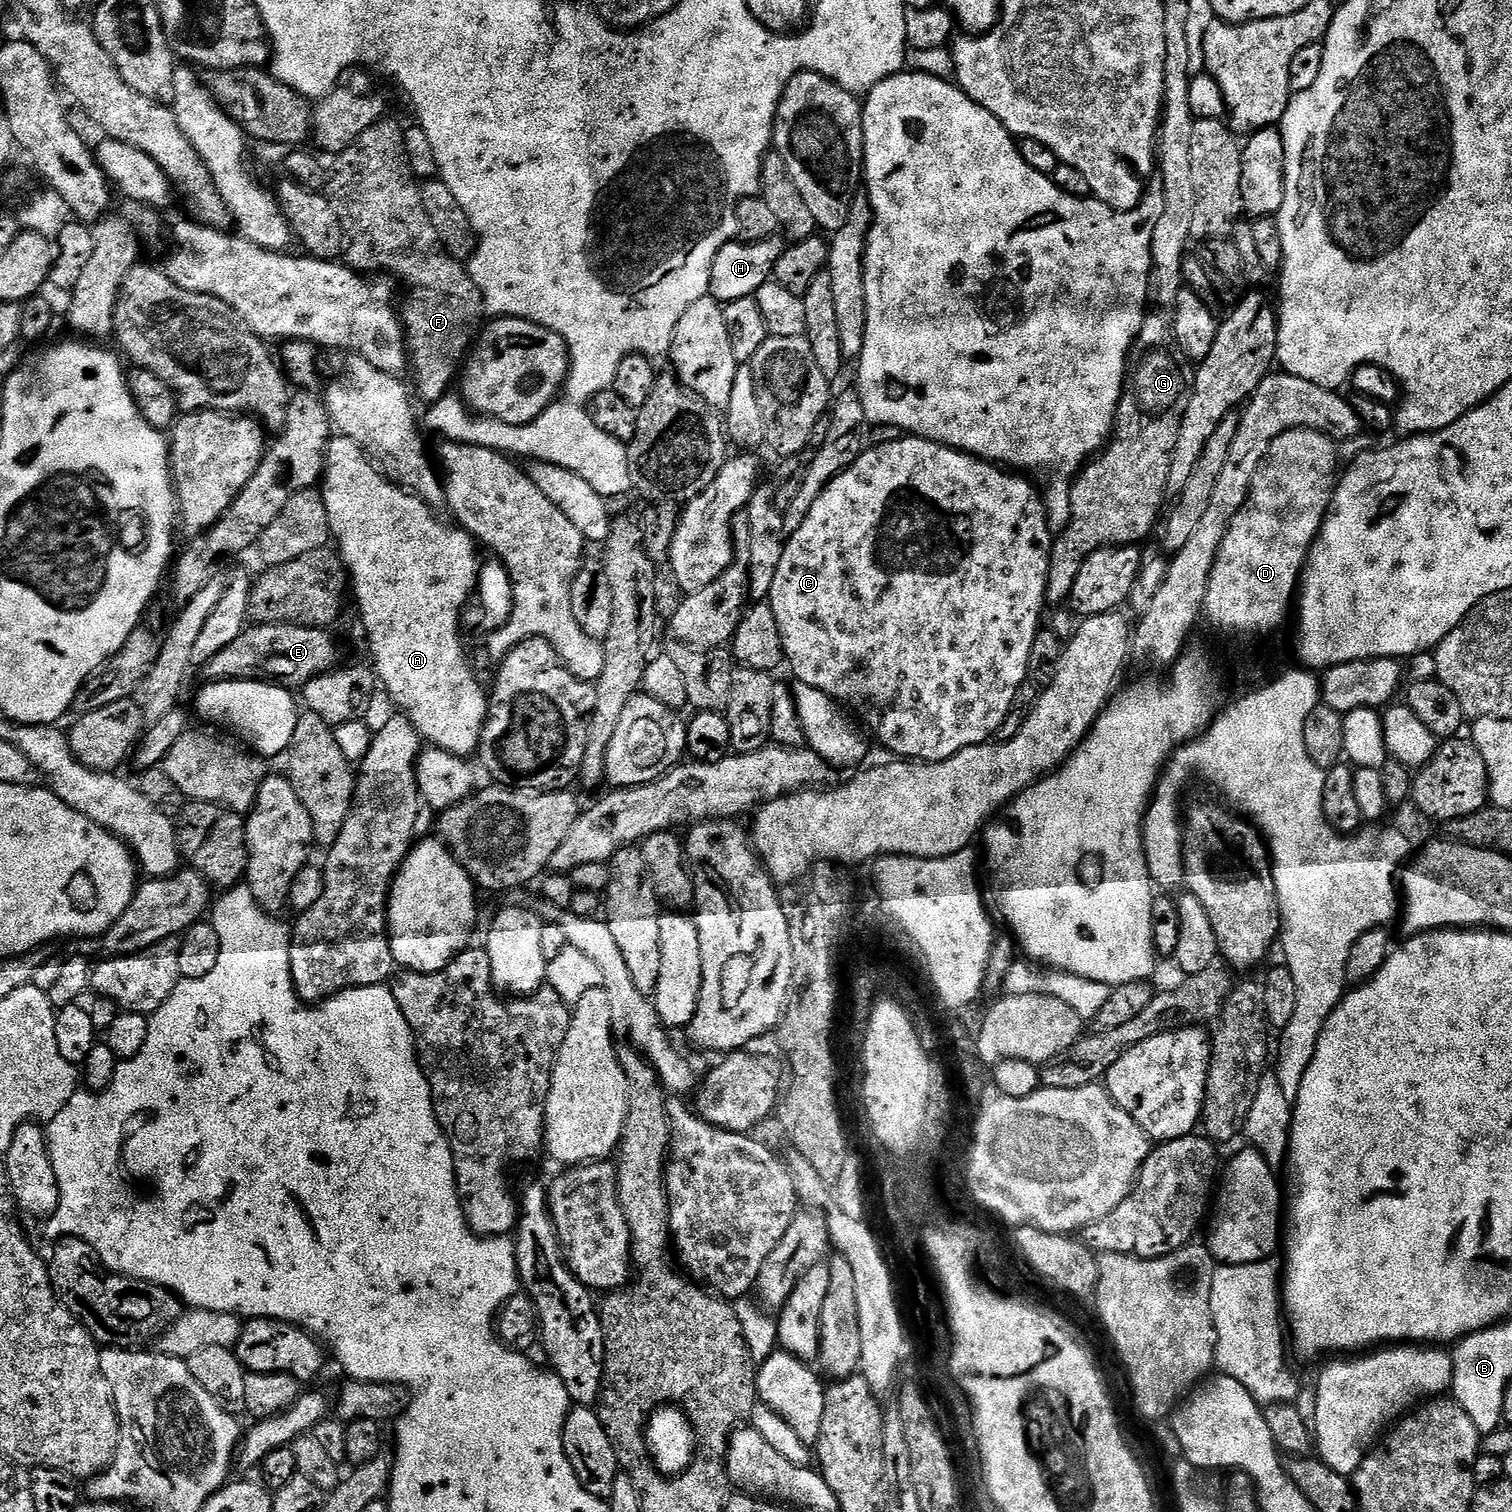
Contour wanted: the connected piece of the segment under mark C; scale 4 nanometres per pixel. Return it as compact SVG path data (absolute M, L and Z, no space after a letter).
M914 435L869 447L818 494L798 530L787 537L774 582L768 587L766 602L774 610L787 667L792 667L799 683L822 690L845 709L853 708L860 715L859 723L896 755L893 757L937 764L958 754L958 750L989 743L1016 701L1016 691L1028 680L1030 646L1042 627L1040 615L1046 609L1044 595L1053 539L1044 497L1031 479Z

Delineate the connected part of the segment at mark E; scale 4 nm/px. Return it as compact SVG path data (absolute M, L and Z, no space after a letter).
M253 623L251 626L245 627L244 632L238 634L238 638L234 638L234 642L230 642L230 646L226 646L226 650L214 654L214 658L210 658L202 665L202 672L205 676L203 679L208 682L213 680L263 680L302 686L306 681L313 680L315 676L333 671L341 663L340 648L336 645L332 634L327 628L307 628L297 624Z

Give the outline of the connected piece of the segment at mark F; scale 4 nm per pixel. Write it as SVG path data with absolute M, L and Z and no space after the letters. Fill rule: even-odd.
M391 118L379 120L366 129L346 151L333 159L336 161L330 164L330 171L327 173L326 195L334 206L344 231L343 263L361 274L389 272L408 287L409 296L404 304L404 312L402 308L406 356L410 361L410 372L412 368L412 376L416 379L416 392L425 400L424 404L429 406L449 391L448 383L452 379L457 379L456 367L459 366L460 359L462 364L473 343L474 333L477 331L476 319L480 312L485 311L485 306L484 298L467 267L443 248L434 226L431 225L423 208L421 185L412 177L414 166L407 158L403 134L404 128L396 125Z

